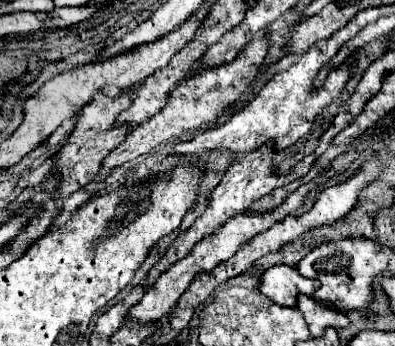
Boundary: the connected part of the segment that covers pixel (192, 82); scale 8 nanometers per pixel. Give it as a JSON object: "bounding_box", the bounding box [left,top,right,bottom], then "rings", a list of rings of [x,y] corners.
{"bounding_box":[102,36,268,174],"rings":[[[258,36],[252,42],[248,42],[242,52],[228,64],[222,66],[214,66],[214,68],[204,68],[196,74],[192,74],[190,78],[182,80],[172,92],[170,92],[170,100],[166,104],[166,108],[162,108],[160,114],[152,116],[148,122],[136,126],[122,144],[118,144],[110,156],[106,156],[106,160],[102,162],[102,174],[108,174],[112,168],[122,166],[124,162],[130,162],[146,152],[150,152],[154,146],[162,144],[168,138],[178,138],[188,130],[196,130],[206,122],[216,120],[234,100],[238,100],[244,90],[248,88],[248,82],[254,80],[254,76],[258,74],[258,68],[264,60],[268,52],[268,36]]]}

